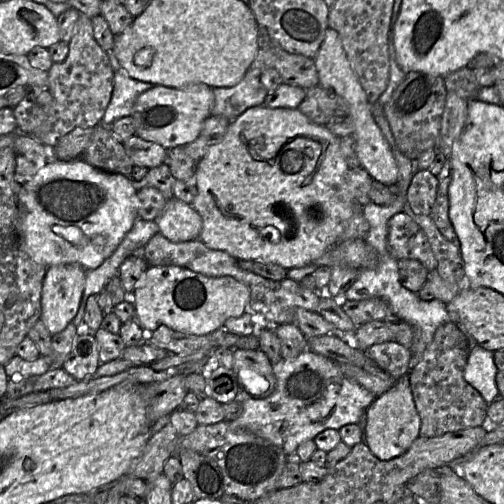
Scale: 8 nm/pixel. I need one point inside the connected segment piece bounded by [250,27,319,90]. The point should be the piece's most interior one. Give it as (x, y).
(297, 70)

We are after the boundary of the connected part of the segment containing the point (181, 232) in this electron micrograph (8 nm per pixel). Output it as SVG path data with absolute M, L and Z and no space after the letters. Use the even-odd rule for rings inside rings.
M176 198L168 199L156 217L159 233L171 242L184 242L199 238L202 218L190 205Z

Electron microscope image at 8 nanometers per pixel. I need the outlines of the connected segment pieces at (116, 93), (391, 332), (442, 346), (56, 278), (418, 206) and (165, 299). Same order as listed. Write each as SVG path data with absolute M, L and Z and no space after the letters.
M117 68L111 100L101 123L109 126L122 117L132 116L137 97L155 85L131 78L123 68Z
M372 321L358 326L353 332L338 332L336 335L358 350L383 342L396 342L410 347L413 340L412 327L403 321Z
M447 321L434 333L421 361L409 374L409 383L421 420L420 436L438 437L449 432L486 425L488 403L464 379L464 368L473 342L453 321Z
M77 264L46 268L40 319L51 335L63 331L77 315L85 287L85 271Z
M418 170L406 191L407 206L414 214L429 216L436 199L439 178L429 170Z
M174 265L149 266L135 284L131 296L135 317L130 321L136 321L147 333L165 325L179 332L205 335L222 329L227 319L240 317L250 311L250 290L242 282L231 276L209 277Z

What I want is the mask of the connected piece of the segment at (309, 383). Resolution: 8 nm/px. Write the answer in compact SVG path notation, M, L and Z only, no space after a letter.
M309 348L296 358L281 359L274 370L275 389L265 398L253 396L255 385L251 379L245 380L250 397L242 401L243 412L239 418L229 422L272 442L288 456L294 455L302 442L314 440L324 430L361 424L366 409L376 399L372 392L348 379L339 363Z

